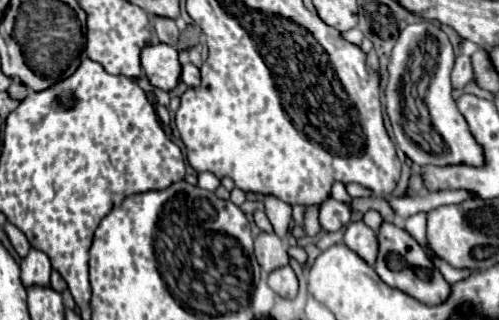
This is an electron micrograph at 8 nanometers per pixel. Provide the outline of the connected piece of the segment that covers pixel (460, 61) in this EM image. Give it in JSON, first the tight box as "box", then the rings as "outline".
{"box":[451,55,473,89],"outline":[[[459,55],[455,59],[455,67],[453,67],[453,73],[451,73],[451,83],[453,87],[461,89],[465,87],[471,79],[473,79],[473,65],[471,65],[471,57],[469,55]]]}

